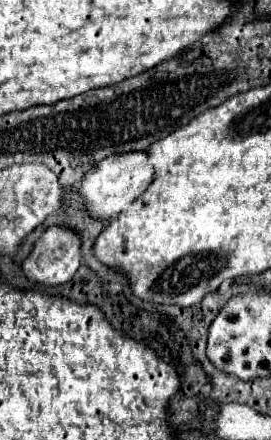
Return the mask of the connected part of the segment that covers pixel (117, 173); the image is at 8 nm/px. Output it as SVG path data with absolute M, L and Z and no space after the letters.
M143 150L127 152L127 154L111 154L95 164L83 178L79 192L87 202L87 210L93 218L109 220L111 216L125 210L139 194L147 194L153 186L153 164L149 162L149 154Z

